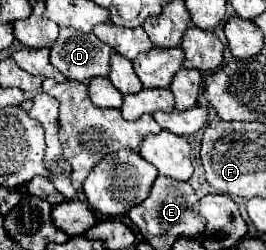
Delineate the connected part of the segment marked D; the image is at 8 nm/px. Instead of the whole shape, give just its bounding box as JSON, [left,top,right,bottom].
[51,27,111,83]

